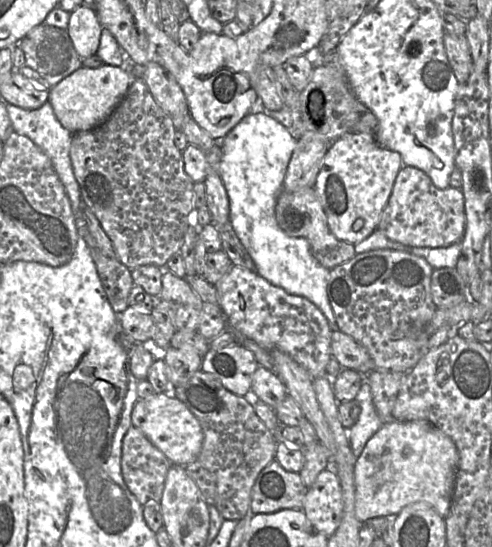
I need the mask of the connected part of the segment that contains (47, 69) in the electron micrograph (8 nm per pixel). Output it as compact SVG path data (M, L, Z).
M40 24L18 43L25 55L25 65L37 71L51 87L82 68L67 30Z

